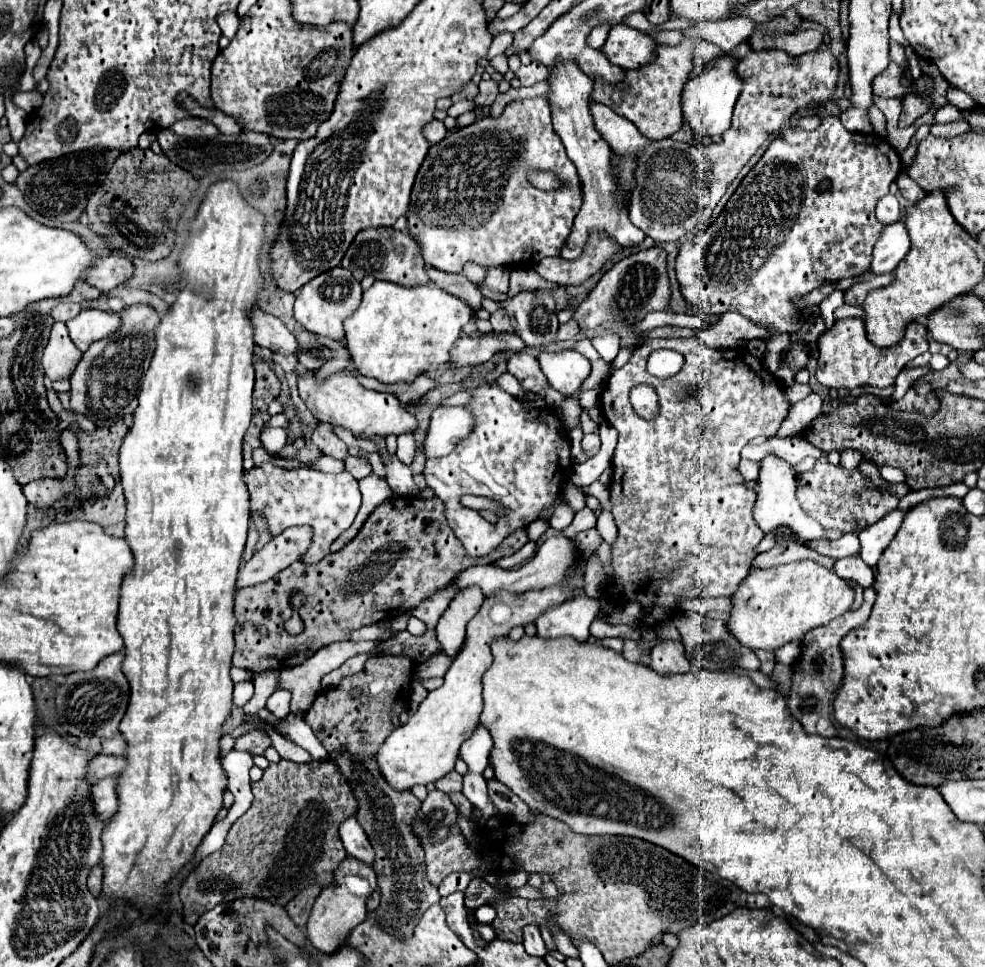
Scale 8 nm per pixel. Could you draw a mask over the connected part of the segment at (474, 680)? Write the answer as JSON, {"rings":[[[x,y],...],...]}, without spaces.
{"rings":[[[597,529],[581,531],[577,533],[571,543],[577,549],[577,561],[571,573],[555,587],[541,589],[541,591],[525,591],[521,595],[497,595],[497,599],[485,599],[479,613],[467,623],[467,637],[465,647],[451,663],[449,671],[445,673],[445,683],[431,691],[425,701],[419,705],[415,715],[407,721],[407,725],[393,731],[385,743],[381,745],[377,759],[381,763],[381,773],[385,773],[385,779],[389,785],[397,789],[411,789],[413,785],[427,785],[429,781],[437,781],[443,775],[447,775],[459,757],[459,747],[463,741],[467,741],[473,731],[479,725],[479,715],[483,711],[483,673],[491,665],[491,643],[493,639],[509,635],[513,627],[527,627],[529,623],[535,623],[545,609],[557,607],[573,597],[579,595],[577,587],[571,587],[571,579],[583,577],[585,565],[589,559],[597,553],[599,545],[603,543]]]}

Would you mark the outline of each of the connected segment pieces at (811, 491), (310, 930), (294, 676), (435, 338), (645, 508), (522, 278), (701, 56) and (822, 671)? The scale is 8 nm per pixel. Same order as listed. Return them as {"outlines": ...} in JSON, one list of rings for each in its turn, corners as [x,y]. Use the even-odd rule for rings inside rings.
{"outlines":[[[[819,459],[813,469],[797,475],[795,495],[803,511],[823,529],[839,529],[841,533],[859,533],[861,529],[877,523],[889,511],[895,511],[899,505],[899,497],[873,487],[859,467],[849,471],[841,465],[831,465],[827,459]]],[[[345,857],[333,873],[333,883],[321,891],[321,895],[317,897],[317,901],[313,905],[311,917],[305,927],[305,933],[307,933],[307,939],[311,941],[311,945],[317,951],[333,951],[333,947],[337,947],[337,943],[341,943],[341,939],[347,939],[349,931],[353,927],[357,927],[357,923],[361,923],[361,919],[365,919],[367,899],[373,891],[375,891],[373,867],[355,857]]],[[[341,641],[341,643],[331,643],[327,647],[323,647],[321,651],[317,651],[313,657],[309,657],[303,665],[297,665],[297,667],[291,667],[291,669],[285,669],[279,673],[281,681],[279,681],[279,687],[289,687],[289,691],[293,693],[293,699],[291,699],[291,713],[303,717],[307,713],[307,709],[313,705],[313,699],[317,697],[317,693],[321,691],[321,679],[325,673],[341,667],[347,659],[351,657],[357,657],[357,655],[363,655],[363,653],[371,653],[373,649],[377,647],[377,641],[359,641],[359,643],[349,643],[349,641]]],[[[375,281],[367,291],[363,291],[363,301],[359,309],[345,319],[345,343],[355,361],[355,367],[365,377],[375,377],[381,383],[413,383],[421,373],[435,371],[441,365],[451,363],[451,347],[459,339],[461,327],[473,321],[475,311],[459,297],[439,289],[433,283],[419,287],[403,287],[391,281]]],[[[697,337],[647,341],[633,351],[633,357],[621,369],[609,375],[607,389],[613,397],[613,415],[607,417],[607,421],[619,431],[619,443],[613,455],[613,479],[609,485],[611,513],[619,529],[611,553],[617,585],[609,587],[609,591],[617,599],[621,599],[623,593],[627,601],[639,601],[645,611],[645,625],[659,623],[667,609],[679,609],[679,597],[729,597],[745,575],[749,575],[755,545],[765,533],[755,527],[751,517],[757,493],[743,485],[745,481],[737,465],[741,449],[753,437],[773,437],[787,417],[789,399],[781,385],[771,383],[773,377],[763,369],[761,359],[751,353],[743,353],[741,359],[727,359],[725,353],[707,347]],[[653,349],[675,349],[683,353],[683,369],[667,379],[651,377],[645,363]],[[639,383],[651,385],[659,395],[661,411],[653,421],[641,419],[629,403],[629,391]]],[[[517,269],[511,273],[511,283],[509,283],[509,291],[503,295],[499,295],[499,301],[507,301],[507,297],[515,297],[519,291],[531,289],[531,287],[539,287],[539,289],[557,289],[557,283],[551,283],[547,279],[543,279],[537,271],[525,271],[525,269]]],[[[699,41],[699,43],[695,45],[695,55],[697,55],[697,59],[699,59],[701,63],[707,63],[709,57],[717,57],[717,55],[721,55],[721,53],[723,53],[723,51],[721,51],[717,45],[707,43],[707,41]]],[[[869,589],[869,591],[865,591],[863,605],[857,611],[847,611],[845,615],[841,615],[841,619],[833,619],[833,623],[829,623],[825,627],[817,627],[803,635],[801,657],[793,665],[793,685],[791,685],[791,693],[789,693],[789,709],[791,709],[791,715],[803,725],[803,729],[807,733],[817,733],[817,729],[815,729],[817,721],[823,717],[829,717],[829,713],[831,713],[829,699],[833,697],[837,685],[841,683],[841,675],[843,675],[839,641],[849,631],[859,629],[869,619],[873,601],[875,601],[875,591]]]]}

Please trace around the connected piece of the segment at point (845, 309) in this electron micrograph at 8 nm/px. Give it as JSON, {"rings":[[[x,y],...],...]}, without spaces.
{"rings":[[[843,305],[839,307],[835,313],[835,319],[847,319],[847,317],[863,317],[863,307],[857,307],[857,305]]]}

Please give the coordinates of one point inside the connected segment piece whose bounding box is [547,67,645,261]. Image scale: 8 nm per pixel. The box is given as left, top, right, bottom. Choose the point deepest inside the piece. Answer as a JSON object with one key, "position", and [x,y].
{"position":[602,210]}

